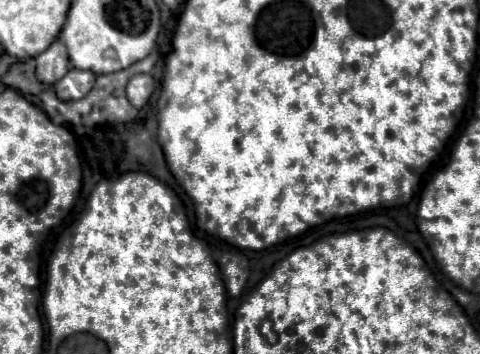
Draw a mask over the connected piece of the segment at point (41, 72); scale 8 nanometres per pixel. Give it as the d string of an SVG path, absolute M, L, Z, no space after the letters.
M60 40L52 42L48 50L36 56L36 78L42 84L48 84L48 86L56 84L56 80L60 80L60 76L64 76L68 70L70 70L68 54Z

